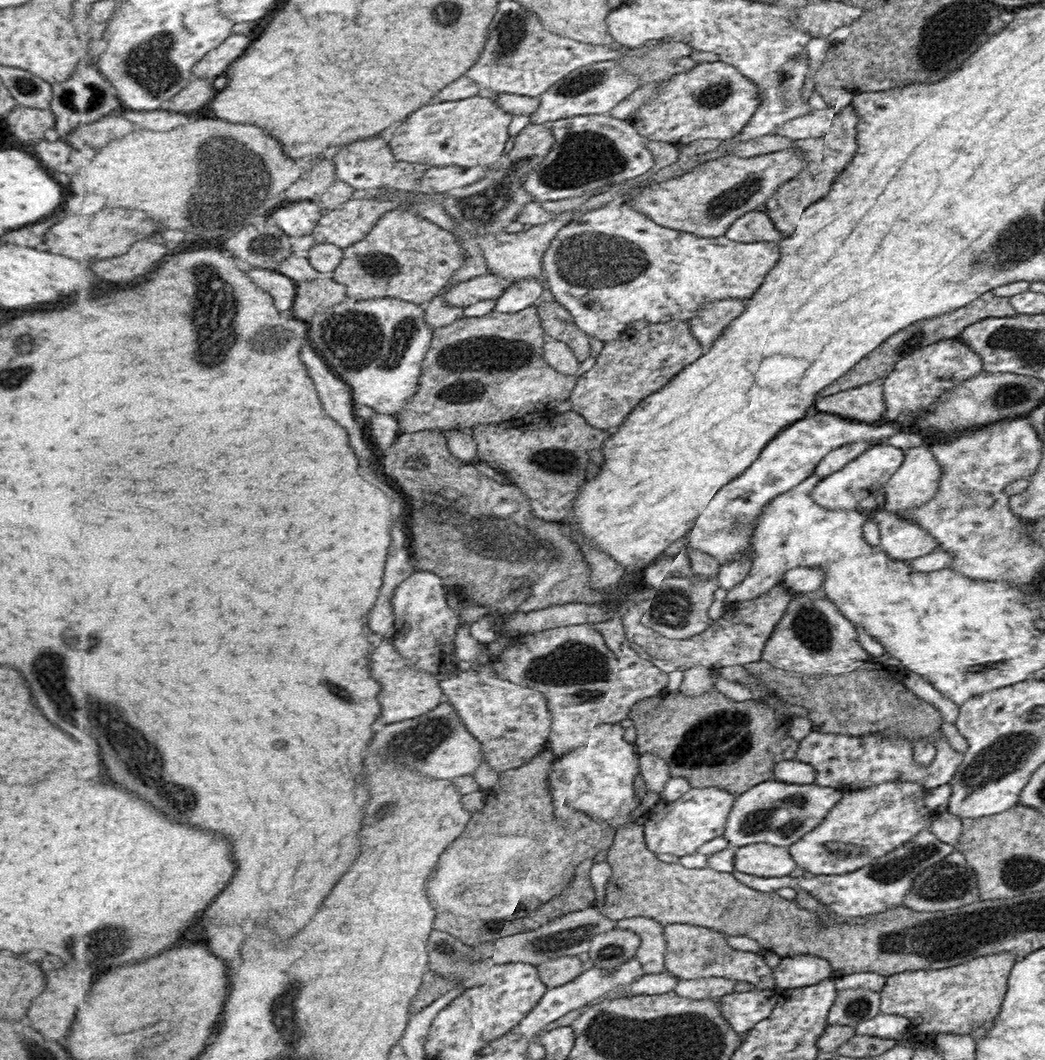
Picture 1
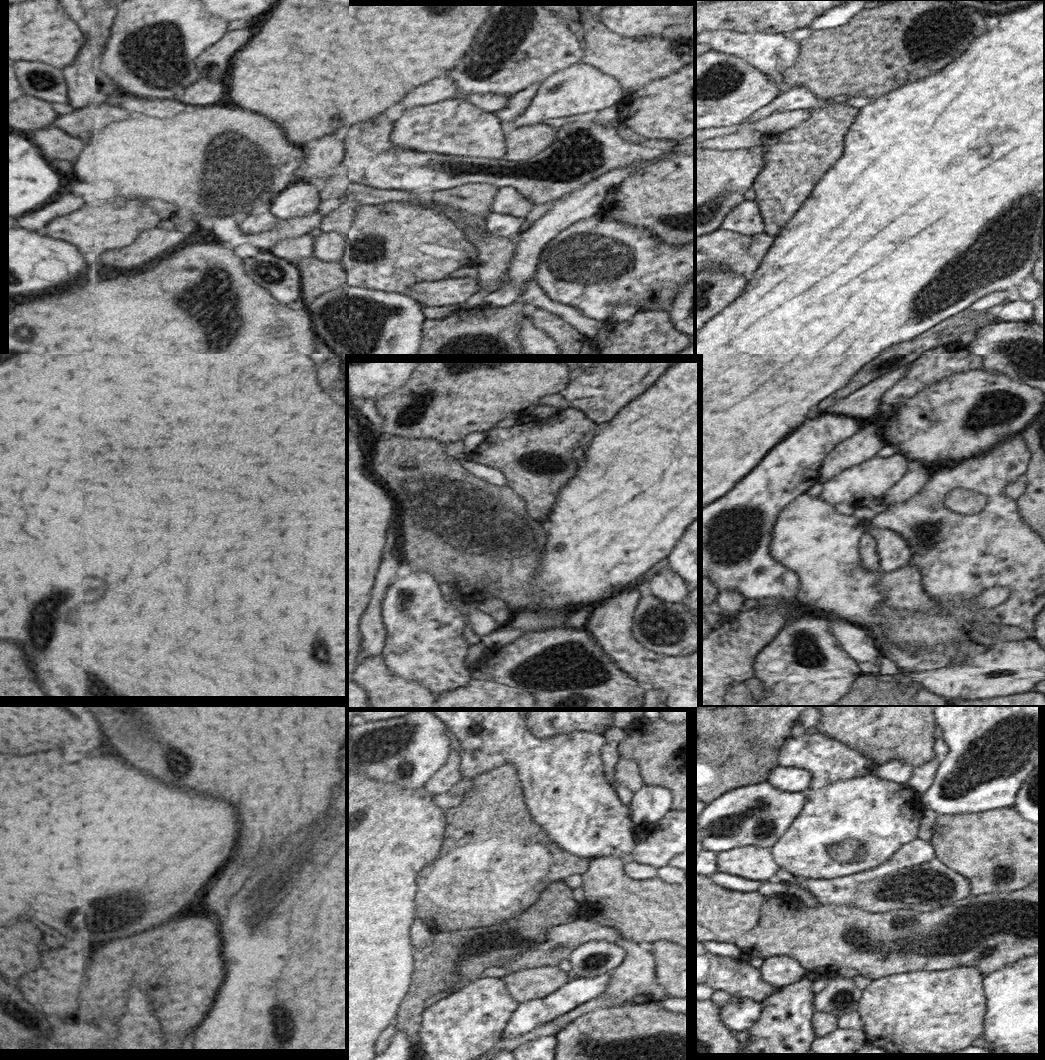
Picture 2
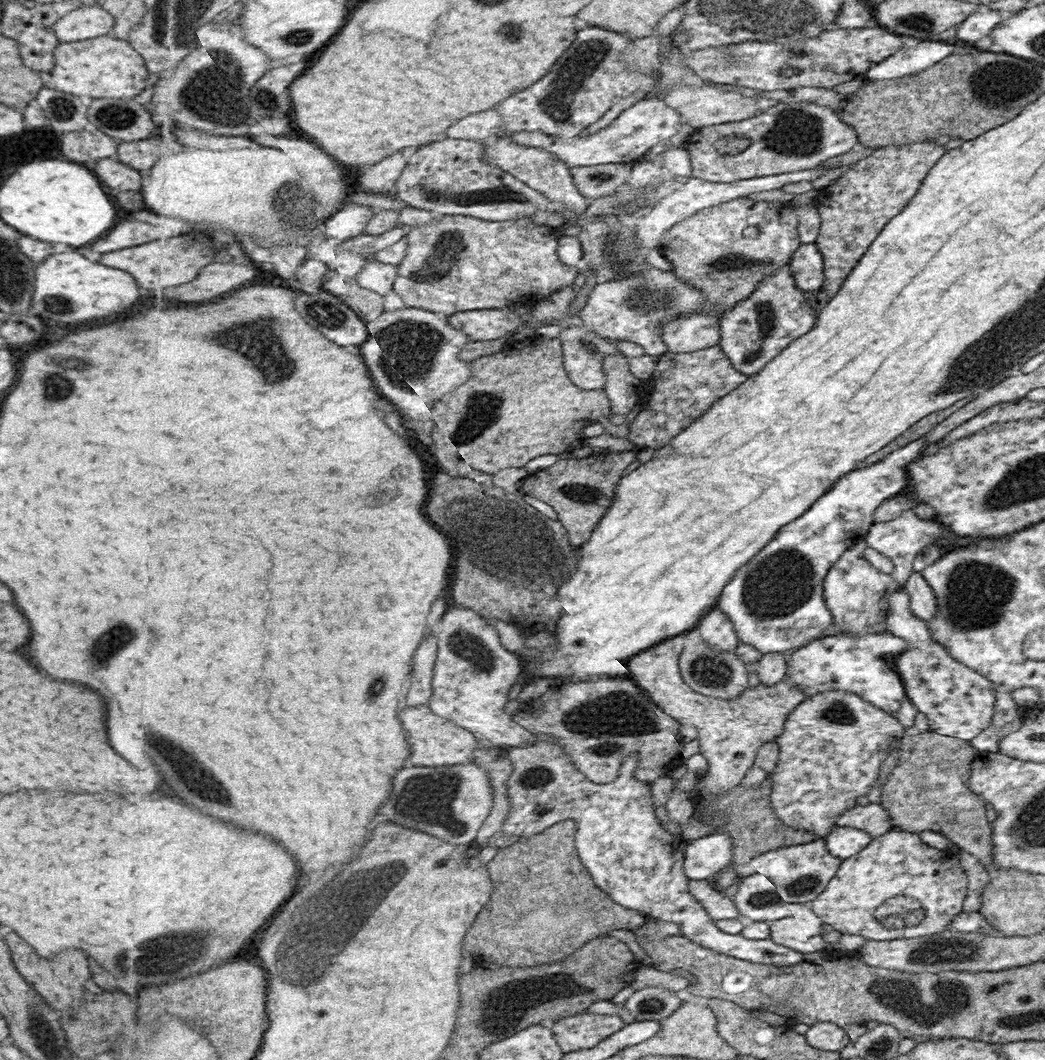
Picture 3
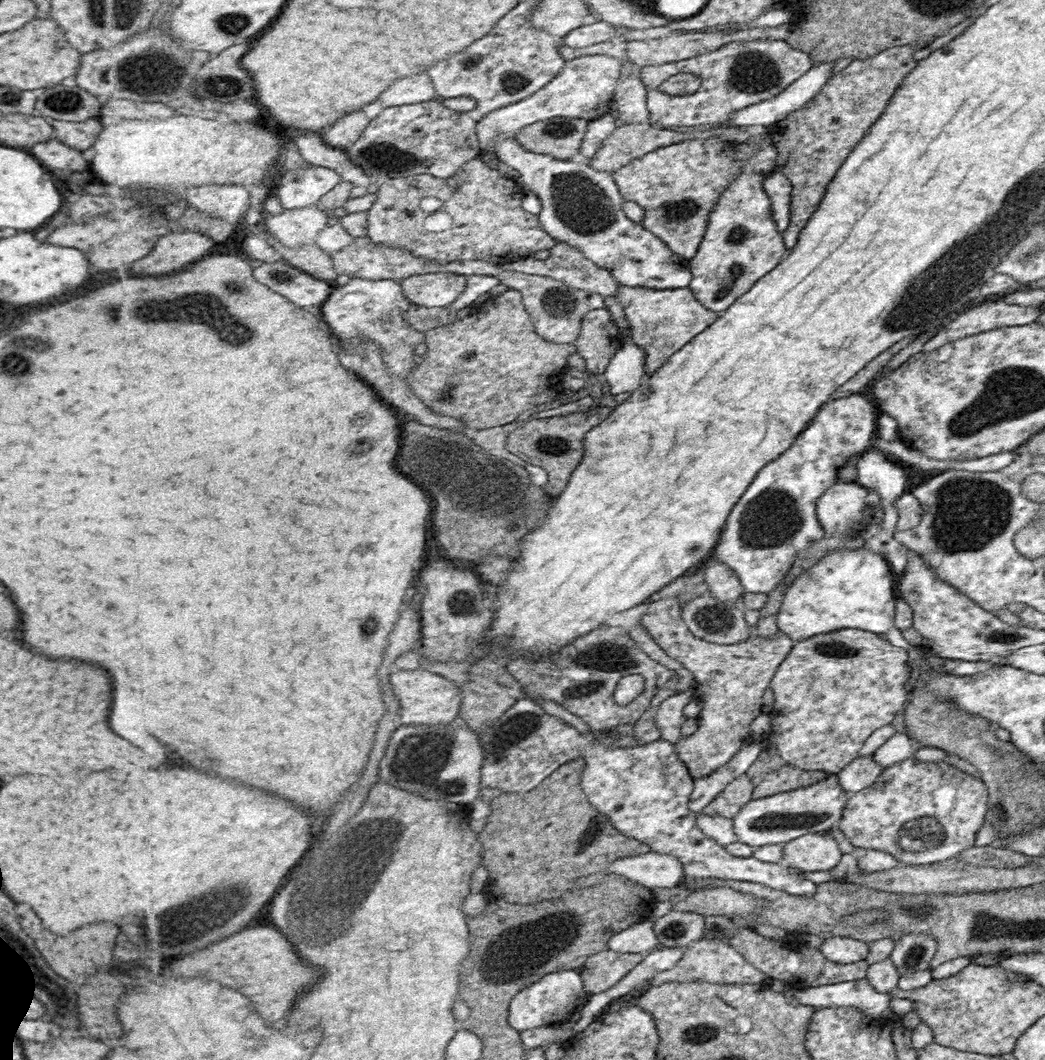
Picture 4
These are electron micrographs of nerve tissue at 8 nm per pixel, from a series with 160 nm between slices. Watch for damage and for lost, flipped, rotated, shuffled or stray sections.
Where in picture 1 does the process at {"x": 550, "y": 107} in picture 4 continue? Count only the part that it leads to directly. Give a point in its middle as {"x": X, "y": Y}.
{"x": 594, "y": 90}

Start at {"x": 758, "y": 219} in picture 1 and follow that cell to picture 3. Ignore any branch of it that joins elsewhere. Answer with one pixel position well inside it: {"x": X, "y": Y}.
{"x": 809, "y": 268}

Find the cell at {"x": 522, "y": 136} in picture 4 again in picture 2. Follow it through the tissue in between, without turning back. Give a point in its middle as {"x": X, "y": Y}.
{"x": 525, "y": 143}

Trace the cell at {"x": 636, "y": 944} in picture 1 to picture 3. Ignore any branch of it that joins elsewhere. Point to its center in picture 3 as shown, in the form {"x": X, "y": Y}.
{"x": 649, "y": 1004}

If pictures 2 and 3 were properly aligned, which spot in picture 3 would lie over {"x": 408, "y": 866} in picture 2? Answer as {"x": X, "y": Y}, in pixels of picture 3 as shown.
{"x": 469, "y": 910}

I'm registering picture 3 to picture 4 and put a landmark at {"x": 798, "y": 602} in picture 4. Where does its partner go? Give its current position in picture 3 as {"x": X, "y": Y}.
{"x": 795, "y": 669}

